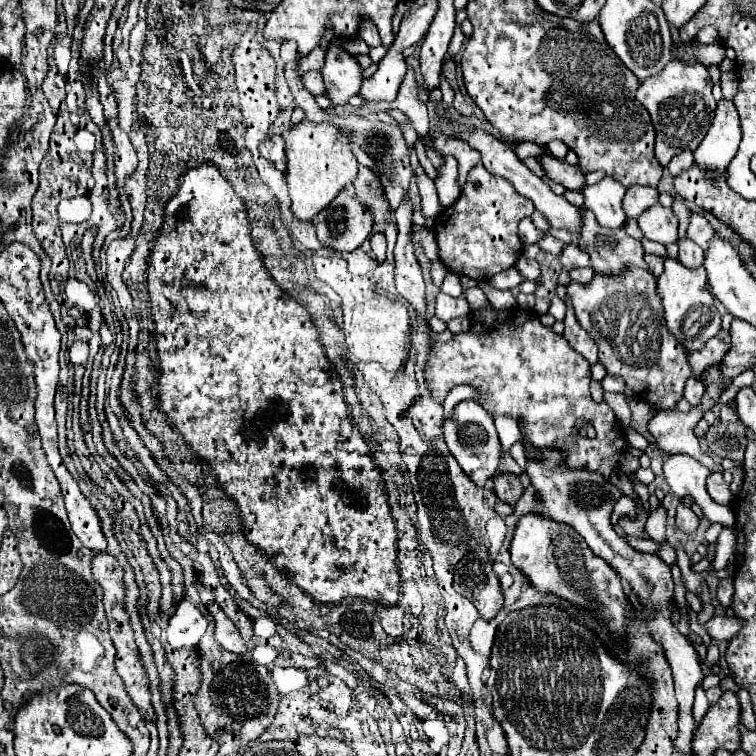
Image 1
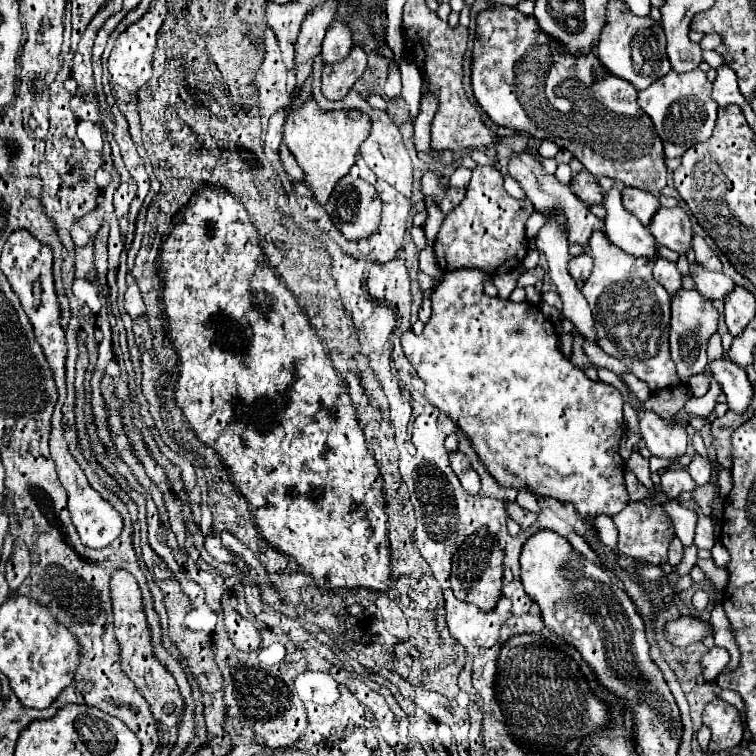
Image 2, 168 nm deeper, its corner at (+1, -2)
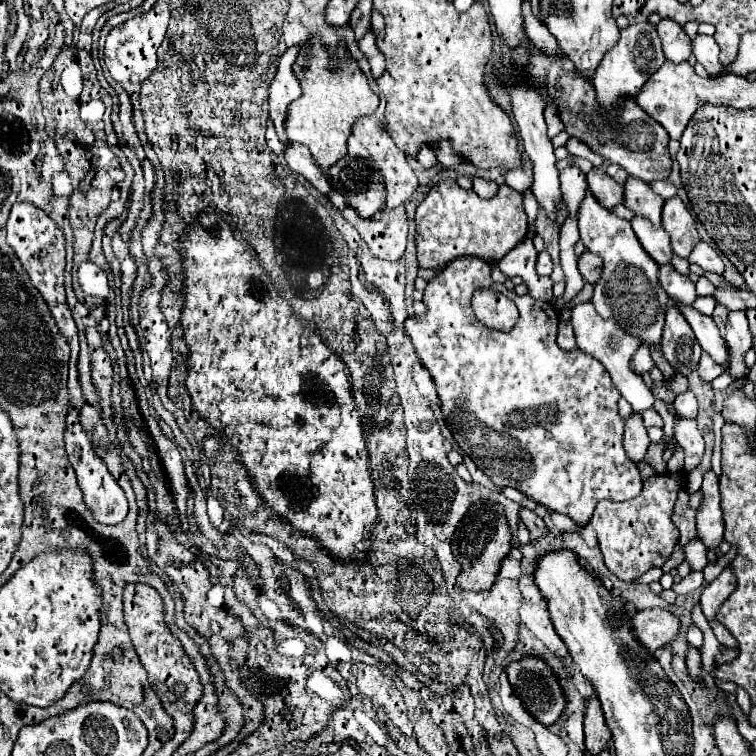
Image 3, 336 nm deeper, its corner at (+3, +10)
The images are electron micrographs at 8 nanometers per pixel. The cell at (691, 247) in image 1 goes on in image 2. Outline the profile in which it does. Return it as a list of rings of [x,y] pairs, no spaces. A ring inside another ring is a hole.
[[[698,262],[692,264],[692,280],[696,284],[696,290],[710,300],[724,300],[726,292],[734,288],[732,278],[728,278],[724,272],[712,272]]]

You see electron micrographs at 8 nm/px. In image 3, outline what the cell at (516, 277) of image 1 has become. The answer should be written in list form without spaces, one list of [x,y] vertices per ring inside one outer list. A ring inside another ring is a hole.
[[[546,250],[538,254],[536,272],[538,272],[540,276],[550,276],[550,274],[552,274],[552,258],[550,258],[550,254],[548,254]]]

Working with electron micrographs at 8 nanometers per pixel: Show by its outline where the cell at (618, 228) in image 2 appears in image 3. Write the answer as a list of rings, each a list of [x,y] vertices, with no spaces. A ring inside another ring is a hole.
[[[634,216],[634,220],[632,220],[632,228],[634,228],[642,248],[656,264],[660,264],[660,266],[670,264],[674,252],[670,246],[670,236],[664,228],[656,228],[656,226],[652,226],[650,220],[644,220],[638,216]]]

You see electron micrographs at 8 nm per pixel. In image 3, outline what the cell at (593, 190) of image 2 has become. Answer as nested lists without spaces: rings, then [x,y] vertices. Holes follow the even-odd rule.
[[[604,168],[588,172],[588,186],[604,208],[614,208],[624,202],[624,186],[606,174]]]

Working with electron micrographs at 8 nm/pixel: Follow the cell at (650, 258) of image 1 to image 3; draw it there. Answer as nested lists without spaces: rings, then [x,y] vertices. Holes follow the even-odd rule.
[[[670,264],[660,268],[660,286],[674,300],[682,300],[684,304],[692,304],[696,300],[694,282],[688,276],[678,274]]]

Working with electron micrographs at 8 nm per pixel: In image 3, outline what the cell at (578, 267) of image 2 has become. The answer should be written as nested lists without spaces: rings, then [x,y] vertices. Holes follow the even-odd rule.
[[[586,250],[578,258],[578,270],[584,276],[584,280],[594,286],[598,282],[600,274],[602,274],[602,260],[600,260],[600,256],[596,256],[596,254],[592,254],[592,252]]]

